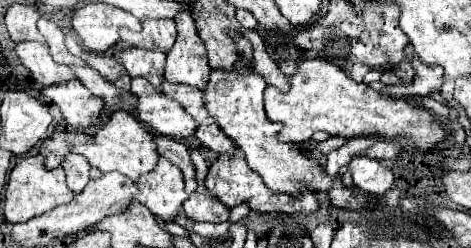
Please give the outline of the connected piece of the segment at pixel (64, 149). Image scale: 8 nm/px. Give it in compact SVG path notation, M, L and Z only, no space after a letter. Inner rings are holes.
M57 133L51 139L41 143L41 153L47 157L47 167L57 169L63 165L65 157L71 153L73 145L89 141L89 135L85 133Z

